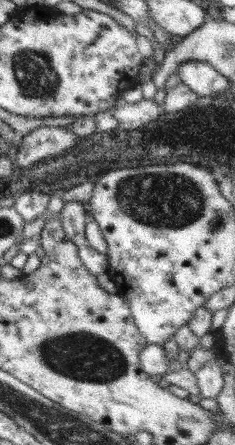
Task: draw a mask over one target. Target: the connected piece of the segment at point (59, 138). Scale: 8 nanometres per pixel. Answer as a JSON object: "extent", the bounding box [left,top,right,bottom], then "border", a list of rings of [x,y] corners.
{"extent":[17,127,77,170],"border":[[[65,127],[35,128],[21,139],[21,145],[17,149],[17,164],[21,170],[26,170],[46,158],[63,154],[69,150],[69,146],[73,148],[75,144],[77,136]]]}

